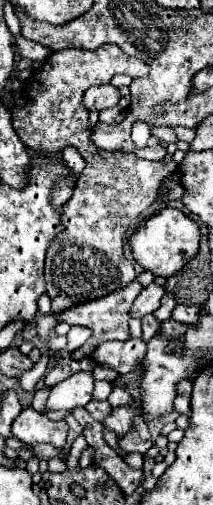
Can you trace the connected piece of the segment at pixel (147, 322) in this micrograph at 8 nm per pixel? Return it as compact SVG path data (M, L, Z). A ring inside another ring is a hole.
M152 314L146 316L146 318L142 320L142 340L148 342L148 340L154 338L156 334L160 334L160 326L162 326L162 322L156 320Z

